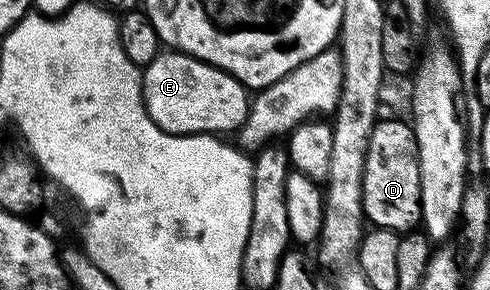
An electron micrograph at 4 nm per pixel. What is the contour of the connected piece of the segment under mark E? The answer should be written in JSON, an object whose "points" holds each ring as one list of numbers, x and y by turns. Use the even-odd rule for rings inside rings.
{"points":[[176,50,162,51,143,68,141,97,145,100,147,114,163,131,169,132,172,136,236,133,244,124,251,107,250,93,230,72]]}

